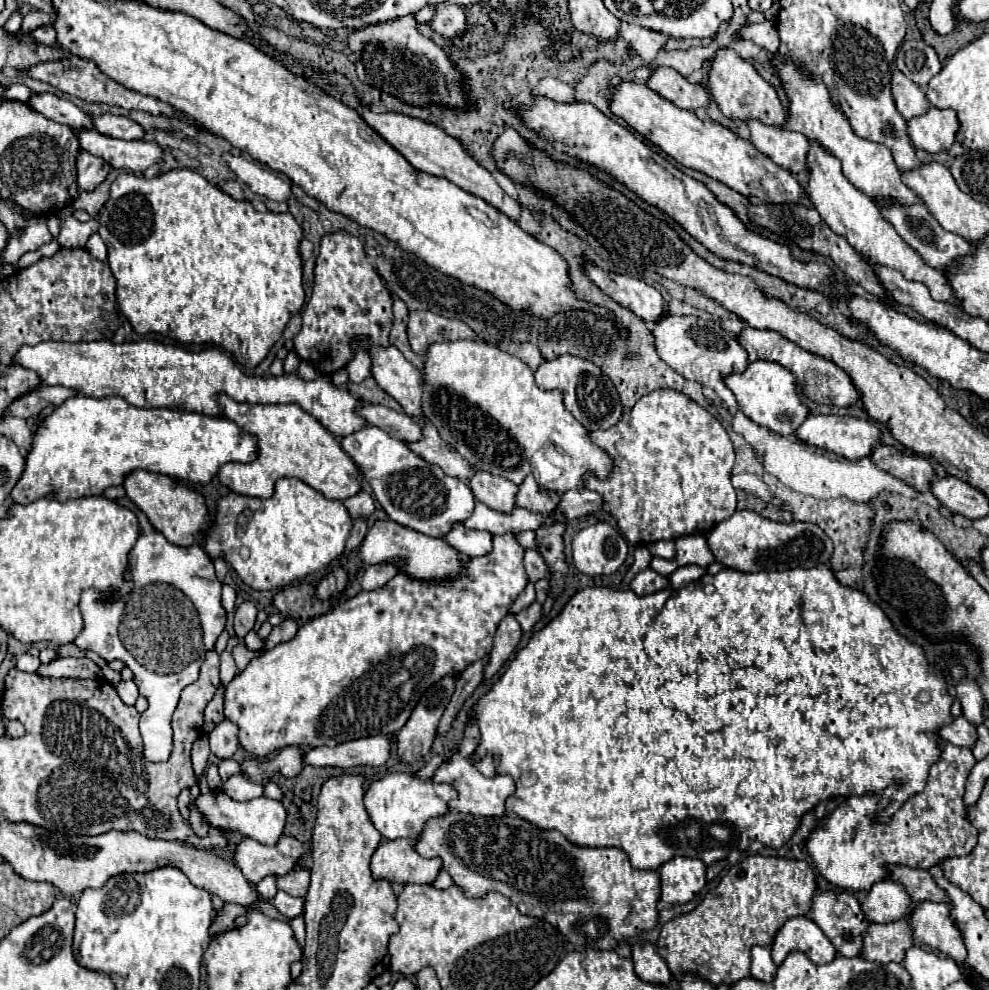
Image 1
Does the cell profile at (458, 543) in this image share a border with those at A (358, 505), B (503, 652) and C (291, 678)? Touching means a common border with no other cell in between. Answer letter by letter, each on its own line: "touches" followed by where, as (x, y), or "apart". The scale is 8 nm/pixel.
A: apart
B: apart
C: touches (487, 553)

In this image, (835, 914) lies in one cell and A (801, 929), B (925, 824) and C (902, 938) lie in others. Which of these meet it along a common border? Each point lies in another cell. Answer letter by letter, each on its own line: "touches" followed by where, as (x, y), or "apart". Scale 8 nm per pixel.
A: touches (823, 932)
B: touches (849, 890)
C: touches (864, 938)

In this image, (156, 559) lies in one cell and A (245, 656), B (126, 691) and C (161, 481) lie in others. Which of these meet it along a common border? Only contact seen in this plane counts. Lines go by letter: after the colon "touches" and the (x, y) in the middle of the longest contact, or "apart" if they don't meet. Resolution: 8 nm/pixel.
A: apart
B: touches (136, 686)
C: touches (154, 527)

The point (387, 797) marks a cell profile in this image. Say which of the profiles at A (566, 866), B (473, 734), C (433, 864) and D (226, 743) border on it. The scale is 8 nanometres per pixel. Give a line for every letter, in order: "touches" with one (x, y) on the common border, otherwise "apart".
A: touches (431, 819)
B: touches (450, 785)
C: touches (400, 837)
D: apart

